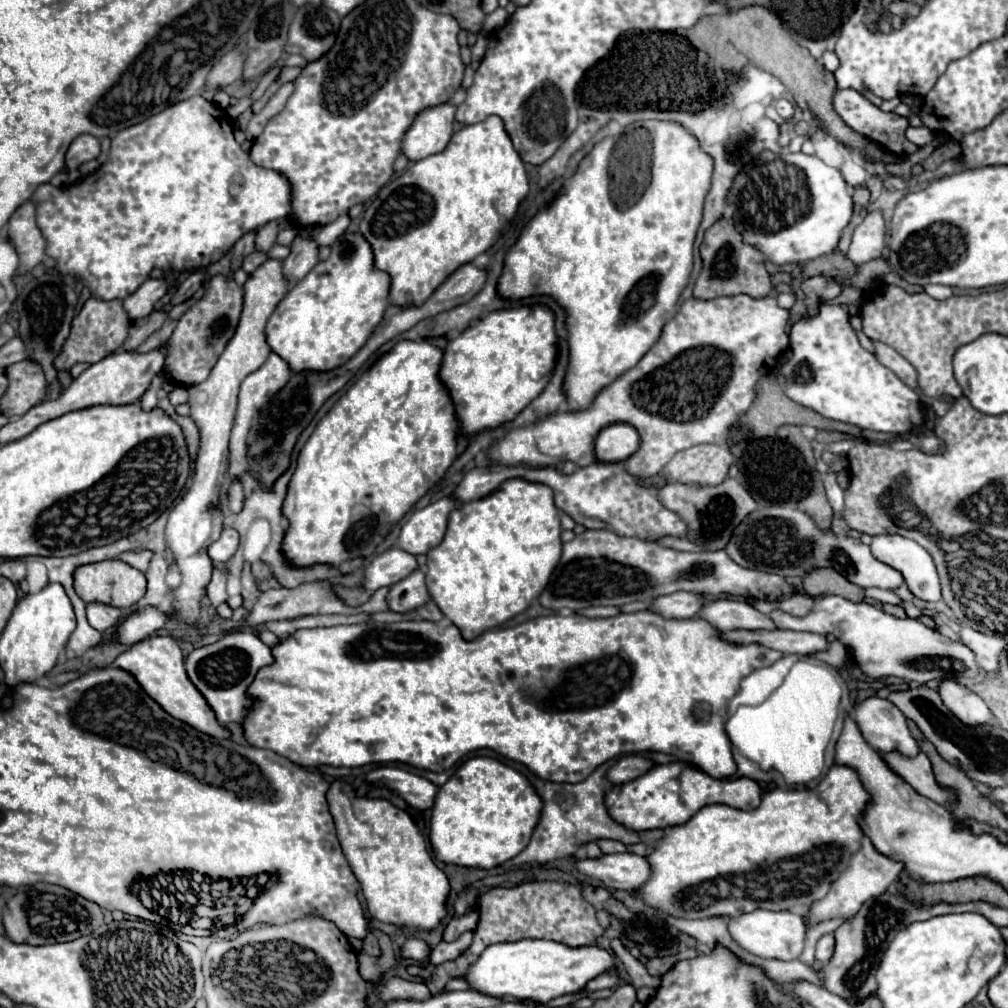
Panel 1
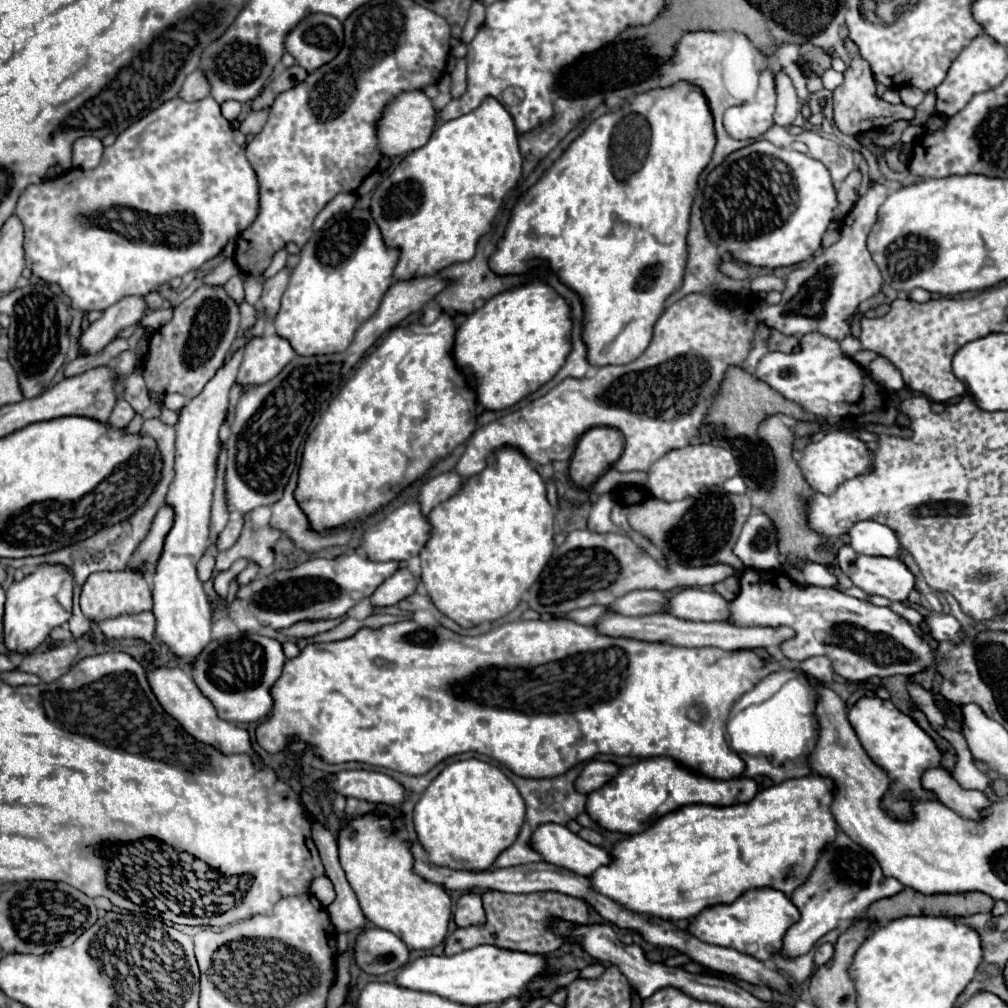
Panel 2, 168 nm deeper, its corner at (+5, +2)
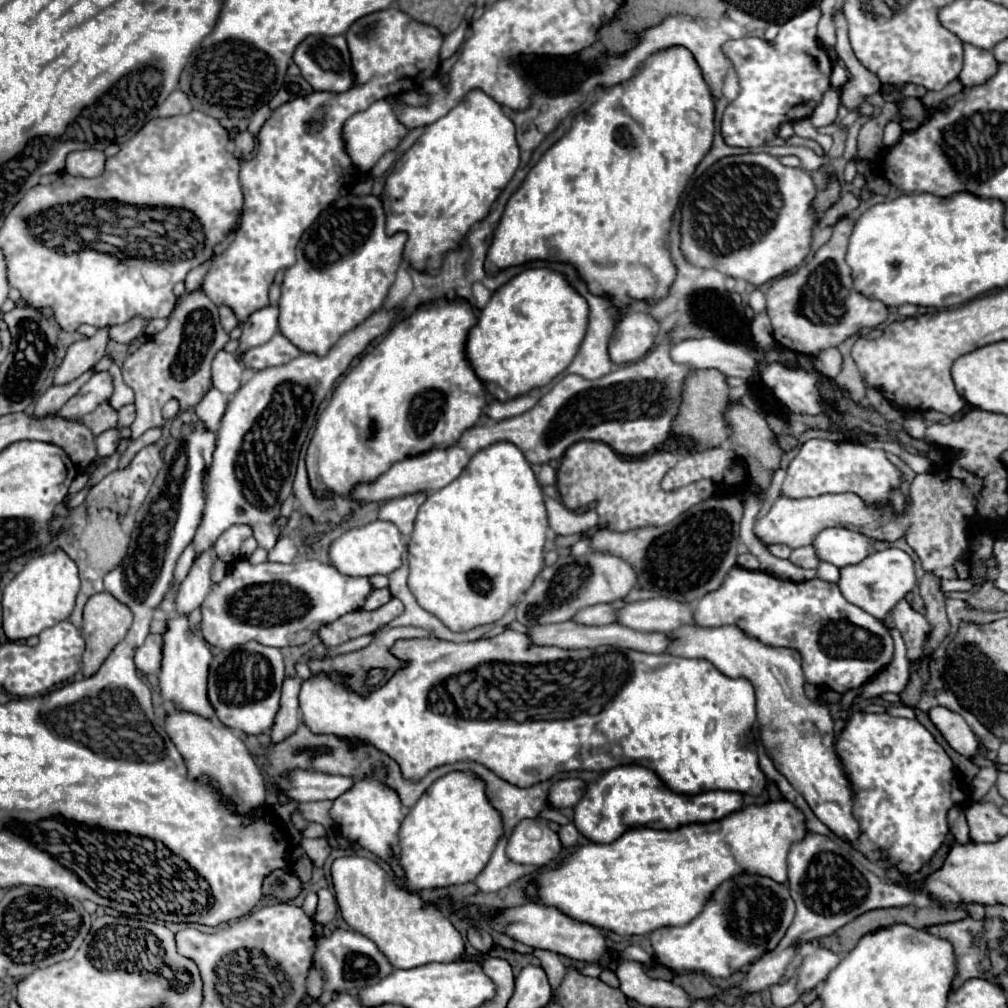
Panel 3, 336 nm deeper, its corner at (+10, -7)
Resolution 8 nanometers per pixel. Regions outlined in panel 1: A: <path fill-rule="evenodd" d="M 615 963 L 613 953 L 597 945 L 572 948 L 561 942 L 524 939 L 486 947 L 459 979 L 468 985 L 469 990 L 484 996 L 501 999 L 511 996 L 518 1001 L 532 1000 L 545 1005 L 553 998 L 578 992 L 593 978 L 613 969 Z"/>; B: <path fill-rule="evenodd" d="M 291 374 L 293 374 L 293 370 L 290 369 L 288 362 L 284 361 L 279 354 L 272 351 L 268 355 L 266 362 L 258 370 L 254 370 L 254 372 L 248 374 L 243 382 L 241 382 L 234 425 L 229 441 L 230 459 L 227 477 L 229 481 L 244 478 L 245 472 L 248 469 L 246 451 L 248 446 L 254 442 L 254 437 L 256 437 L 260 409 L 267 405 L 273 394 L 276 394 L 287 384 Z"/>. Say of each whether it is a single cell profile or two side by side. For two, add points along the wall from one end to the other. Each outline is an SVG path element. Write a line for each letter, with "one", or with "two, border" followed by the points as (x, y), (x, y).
A: one
B: one

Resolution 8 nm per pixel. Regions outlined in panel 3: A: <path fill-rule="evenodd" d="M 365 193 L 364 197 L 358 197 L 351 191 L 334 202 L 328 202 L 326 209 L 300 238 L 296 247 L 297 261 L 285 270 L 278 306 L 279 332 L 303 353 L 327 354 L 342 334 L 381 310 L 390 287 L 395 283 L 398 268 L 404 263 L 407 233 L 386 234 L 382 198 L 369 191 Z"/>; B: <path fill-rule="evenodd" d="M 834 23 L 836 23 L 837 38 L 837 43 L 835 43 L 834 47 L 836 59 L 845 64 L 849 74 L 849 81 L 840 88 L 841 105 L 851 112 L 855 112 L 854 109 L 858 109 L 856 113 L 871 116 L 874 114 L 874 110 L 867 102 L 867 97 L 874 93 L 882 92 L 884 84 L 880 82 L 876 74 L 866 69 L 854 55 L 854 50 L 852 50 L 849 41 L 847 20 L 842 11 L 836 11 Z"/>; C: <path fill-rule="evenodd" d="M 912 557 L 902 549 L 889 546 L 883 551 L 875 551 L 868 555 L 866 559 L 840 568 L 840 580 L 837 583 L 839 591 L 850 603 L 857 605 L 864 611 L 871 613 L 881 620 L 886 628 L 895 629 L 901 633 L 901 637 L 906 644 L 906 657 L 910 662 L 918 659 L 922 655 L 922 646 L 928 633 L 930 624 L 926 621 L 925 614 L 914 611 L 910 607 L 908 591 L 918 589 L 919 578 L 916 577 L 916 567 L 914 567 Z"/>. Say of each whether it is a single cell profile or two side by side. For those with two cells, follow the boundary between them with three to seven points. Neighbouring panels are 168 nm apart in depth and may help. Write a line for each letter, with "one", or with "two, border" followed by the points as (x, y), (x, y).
A: one
B: one
C: two, border (907, 597), (902, 598), (890, 609), (882, 620)

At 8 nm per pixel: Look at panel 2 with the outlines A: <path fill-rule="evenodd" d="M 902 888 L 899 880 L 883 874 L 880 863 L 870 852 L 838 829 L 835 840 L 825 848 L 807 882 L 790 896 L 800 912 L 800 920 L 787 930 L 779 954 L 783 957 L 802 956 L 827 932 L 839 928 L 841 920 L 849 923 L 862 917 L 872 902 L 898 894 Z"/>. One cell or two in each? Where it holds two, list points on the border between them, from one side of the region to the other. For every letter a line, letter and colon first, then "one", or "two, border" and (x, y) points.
A: one

